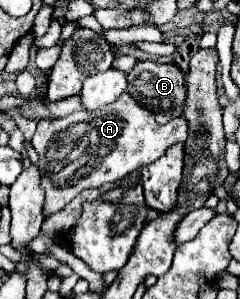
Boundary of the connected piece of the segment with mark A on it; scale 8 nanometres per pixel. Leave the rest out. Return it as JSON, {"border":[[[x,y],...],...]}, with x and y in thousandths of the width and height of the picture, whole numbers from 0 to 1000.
{"border":[[[513,308],[479,341],[446,348],[438,361],[413,361],[404,375],[304,375],[263,395],[221,401],[163,401],[154,441],[138,455],[138,495],[163,515],[163,575],[179,595],[179,635],[188,635],[188,722],[213,722],[221,709],[246,709],[279,676],[296,676],[338,635],[429,622],[438,609],[479,609],[529,582],[546,582],[571,562],[596,562],[654,535],[696,495],[713,495],[738,475],[771,475],[779,462],[779,401],[763,388],[704,401],[704,415],[654,415],[638,381],[579,355],[538,308]]]}

